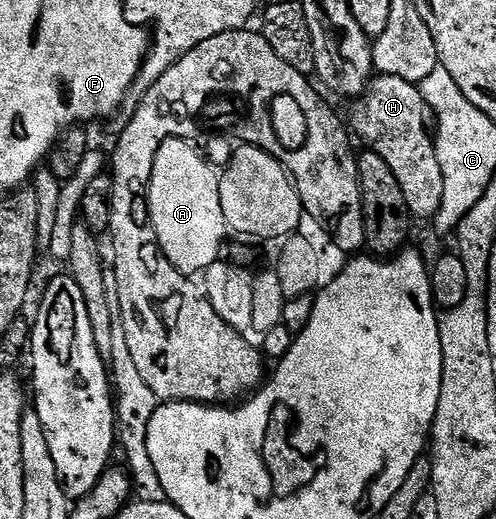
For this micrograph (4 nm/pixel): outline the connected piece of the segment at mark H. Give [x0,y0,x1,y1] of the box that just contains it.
[348,74,443,221]

